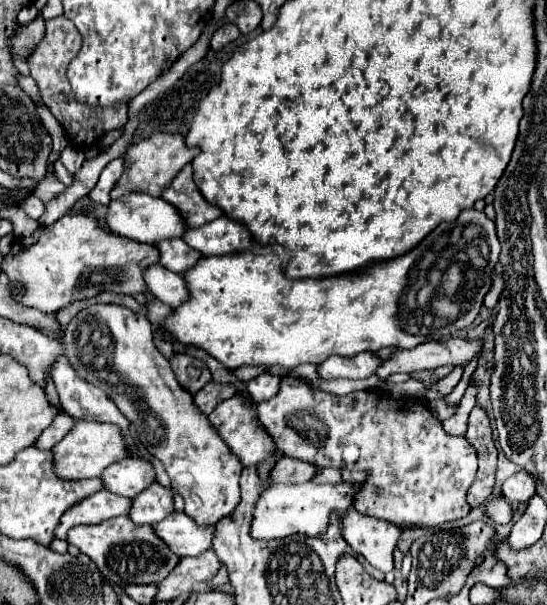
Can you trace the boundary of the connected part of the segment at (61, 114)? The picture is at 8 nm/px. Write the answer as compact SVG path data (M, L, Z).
M57 17L57 19L49 19L45 21L47 27L47 35L43 39L43 43L37 45L37 49L31 53L29 57L29 69L31 69L31 77L35 79L43 101L47 103L47 107L51 109L51 113L55 115L55 119L61 123L61 127L65 129L67 137L71 143L79 145L79 147L91 147L95 145L107 131L119 129L127 123L127 103L117 105L115 109L101 109L101 107L87 107L75 101L73 93L71 93L71 85L67 81L65 69L69 65L69 61L77 55L77 51L81 49L81 35L75 29L75 25L67 19L67 17Z

